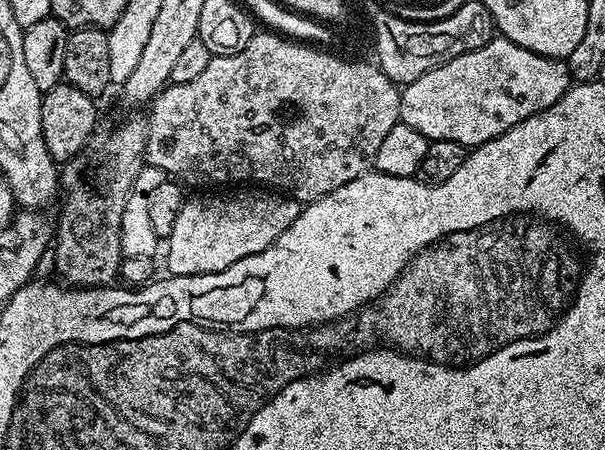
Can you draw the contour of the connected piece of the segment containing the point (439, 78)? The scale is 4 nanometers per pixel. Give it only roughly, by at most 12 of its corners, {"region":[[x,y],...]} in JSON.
{"region":[[495,36],[408,83],[400,121],[472,148],[551,108],[562,59]]}

